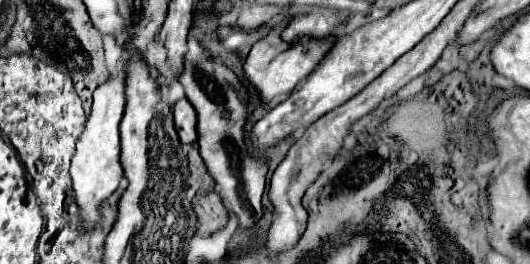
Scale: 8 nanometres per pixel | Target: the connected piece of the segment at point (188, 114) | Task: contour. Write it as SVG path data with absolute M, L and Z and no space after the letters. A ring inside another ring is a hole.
M185 97L173 105L173 115L175 115L175 129L179 133L179 139L183 143L193 143L197 137L195 133L197 117L195 117L195 109L191 109L191 103Z

